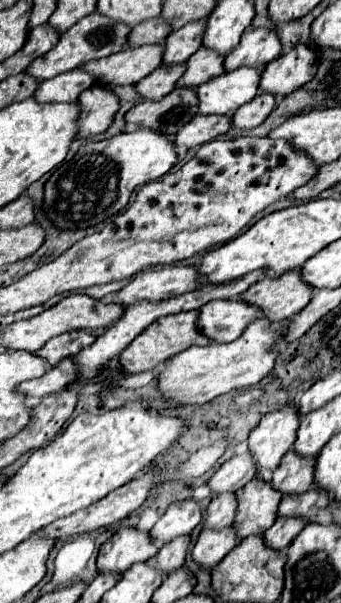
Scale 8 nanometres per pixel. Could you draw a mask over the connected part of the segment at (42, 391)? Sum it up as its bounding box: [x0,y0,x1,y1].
[18,357,78,399]

